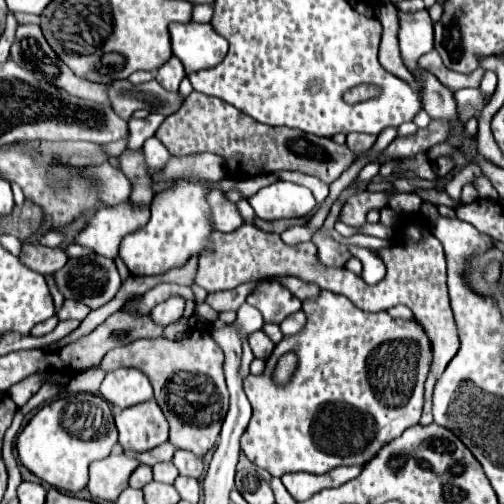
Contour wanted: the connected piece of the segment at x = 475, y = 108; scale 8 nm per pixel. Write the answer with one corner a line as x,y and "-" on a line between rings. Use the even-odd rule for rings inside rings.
488,71
480,83
480,87
476,89
460,89
454,93
454,99
458,103
458,117
462,123
466,123
470,117
476,117
480,113
480,109
486,105
486,101
490,99
490,95
496,89
496,73

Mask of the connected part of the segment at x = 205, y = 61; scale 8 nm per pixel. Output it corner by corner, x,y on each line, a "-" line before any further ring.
172,23
168,31
172,55
182,61
186,73
218,65
228,51
228,41
220,37
210,23

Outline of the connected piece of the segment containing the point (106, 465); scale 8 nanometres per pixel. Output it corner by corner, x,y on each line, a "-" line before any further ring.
110,455
90,465
90,481
86,489
94,499
116,501
118,495
128,487
128,477
140,463
128,455

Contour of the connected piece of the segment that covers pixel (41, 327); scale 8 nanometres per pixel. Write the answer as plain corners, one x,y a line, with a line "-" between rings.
54,315
52,319
48,319
48,321
44,321
44,323
38,323
38,325
32,329
32,335
34,335
34,337
42,337
42,335
50,333
50,331
56,327
56,323
58,323
58,317

